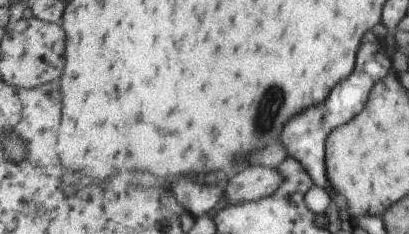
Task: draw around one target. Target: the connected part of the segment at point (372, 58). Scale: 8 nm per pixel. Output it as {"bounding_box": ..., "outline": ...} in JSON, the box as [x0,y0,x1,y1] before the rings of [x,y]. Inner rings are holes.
{"bounding_box":[281,37,393,189],"outline":[[[368,37],[358,52],[356,71],[346,77],[345,81],[341,81],[341,85],[336,85],[333,97],[328,97],[323,105],[313,105],[313,109],[305,109],[305,113],[299,113],[297,117],[293,117],[293,121],[289,121],[289,125],[285,125],[285,133],[281,133],[283,145],[289,156],[304,165],[315,186],[325,187],[325,189],[332,187],[326,165],[328,137],[332,135],[333,131],[349,123],[365,109],[376,83],[393,71],[391,65],[393,63],[391,56],[387,55],[387,46],[384,40]]]}

